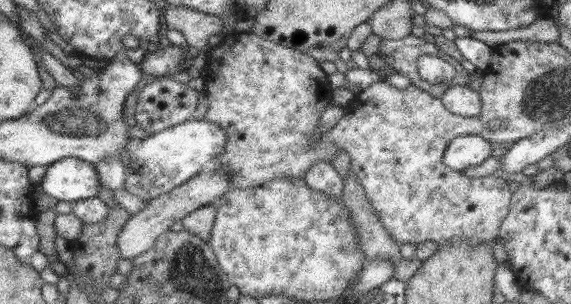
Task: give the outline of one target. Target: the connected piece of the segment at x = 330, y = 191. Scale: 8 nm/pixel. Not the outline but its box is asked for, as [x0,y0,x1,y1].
[303,162,343,201]

